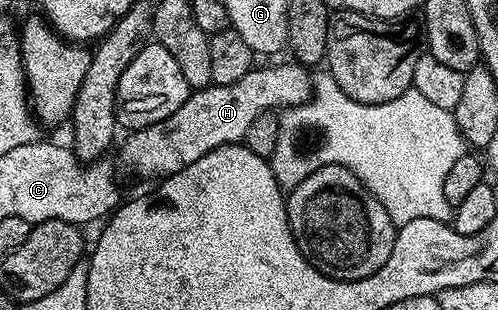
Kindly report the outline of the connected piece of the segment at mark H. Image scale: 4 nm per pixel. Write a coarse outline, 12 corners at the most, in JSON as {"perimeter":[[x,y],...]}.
{"perimeter":[[300,62],[192,91],[124,135],[122,164],[168,178],[240,143],[260,114],[302,106]]}

